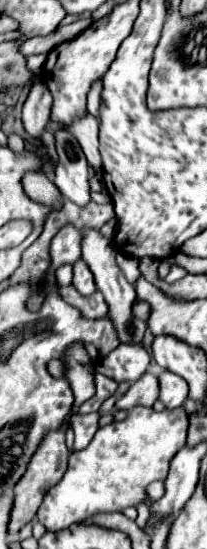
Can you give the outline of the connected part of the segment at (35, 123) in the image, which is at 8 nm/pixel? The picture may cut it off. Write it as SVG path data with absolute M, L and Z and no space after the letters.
M39 81L31 87L31 93L23 105L23 127L31 137L41 139L41 133L49 123L49 107L49 91L45 91L43 83Z

